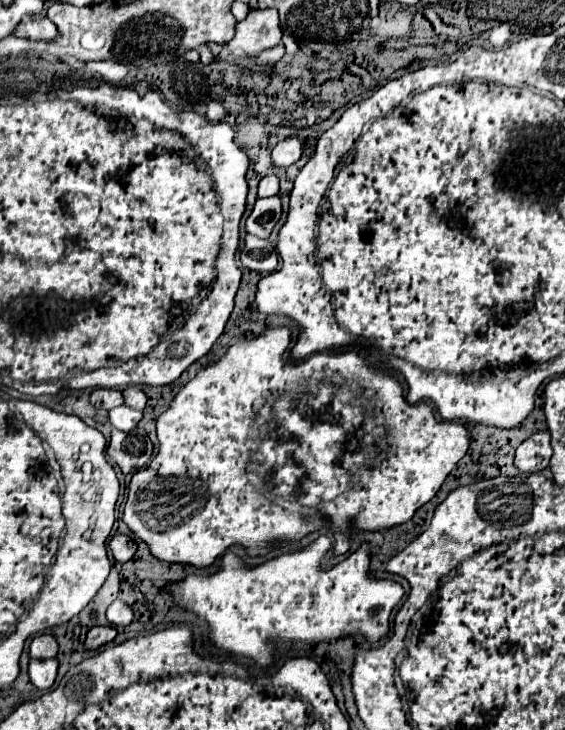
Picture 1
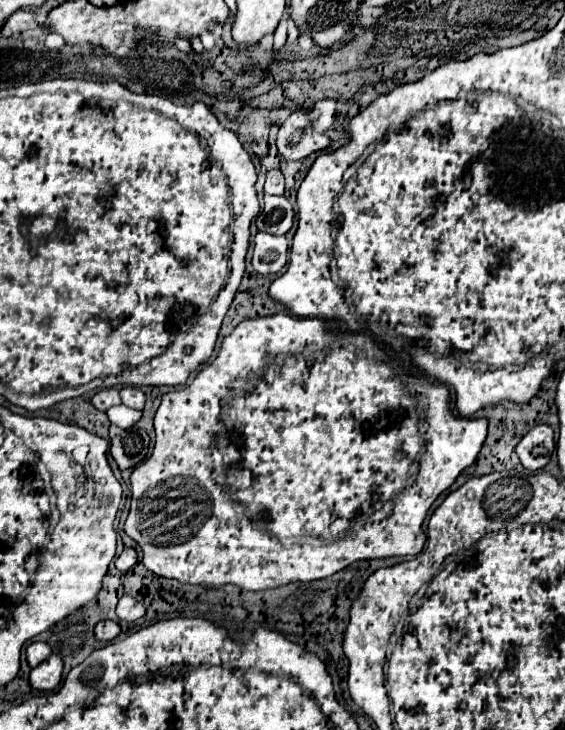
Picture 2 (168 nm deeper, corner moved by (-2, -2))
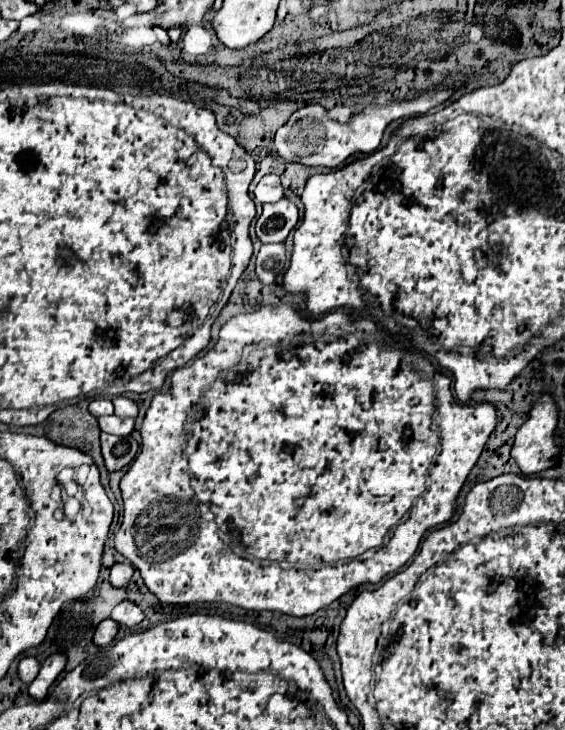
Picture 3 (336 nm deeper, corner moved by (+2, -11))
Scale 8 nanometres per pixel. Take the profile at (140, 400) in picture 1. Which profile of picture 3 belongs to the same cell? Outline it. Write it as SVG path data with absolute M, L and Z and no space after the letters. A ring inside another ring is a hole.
M116 396L112 398L114 402L114 414L120 416L120 418L136 418L138 416L138 406L132 398L126 398L126 396Z

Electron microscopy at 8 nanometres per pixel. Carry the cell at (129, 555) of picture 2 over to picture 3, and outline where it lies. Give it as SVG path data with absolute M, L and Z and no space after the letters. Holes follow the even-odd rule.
M114 564L112 568L110 568L110 582L114 584L114 586L126 586L128 584L128 580L132 578L132 566L128 566L128 564Z

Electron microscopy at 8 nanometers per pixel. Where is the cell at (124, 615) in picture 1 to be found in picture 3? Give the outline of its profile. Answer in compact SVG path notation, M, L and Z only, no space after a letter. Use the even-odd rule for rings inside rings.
M124 600L124 602L120 602L112 610L112 616L110 618L114 622L118 622L118 624L124 624L124 626L136 626L136 624L140 624L144 620L144 614L142 614L142 610L134 602Z

